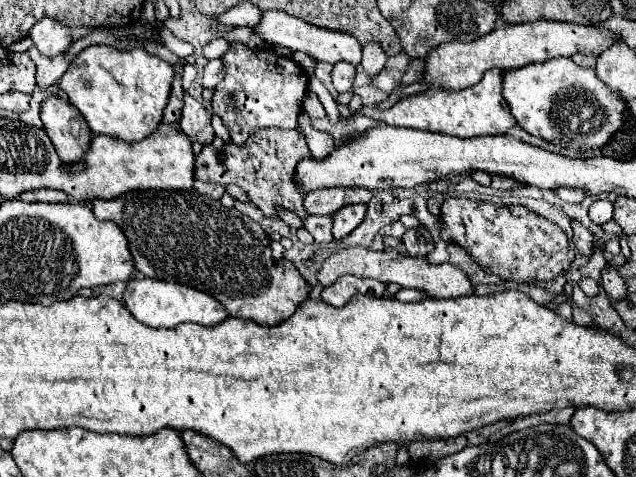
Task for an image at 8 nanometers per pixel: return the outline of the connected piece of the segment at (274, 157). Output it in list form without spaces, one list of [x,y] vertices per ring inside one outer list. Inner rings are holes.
[[[263,127],[255,129],[243,145],[225,145],[223,159],[217,157],[215,147],[203,147],[195,157],[195,177],[219,185],[239,185],[249,195],[249,199],[269,217],[277,217],[277,205],[295,211],[299,217],[307,217],[307,211],[303,211],[305,191],[295,183],[295,163],[307,155],[311,153],[301,131]]]

